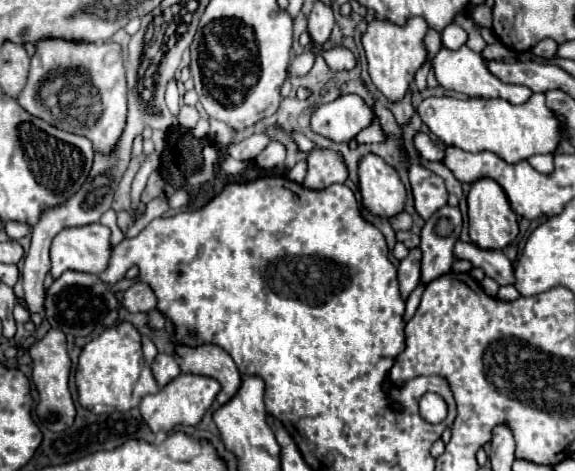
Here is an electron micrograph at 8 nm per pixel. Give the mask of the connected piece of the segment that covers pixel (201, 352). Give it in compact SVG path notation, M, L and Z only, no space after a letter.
M177 345L177 361L183 373L207 375L221 383L221 391L217 395L219 405L225 405L241 387L241 373L235 361L215 345L209 347Z

